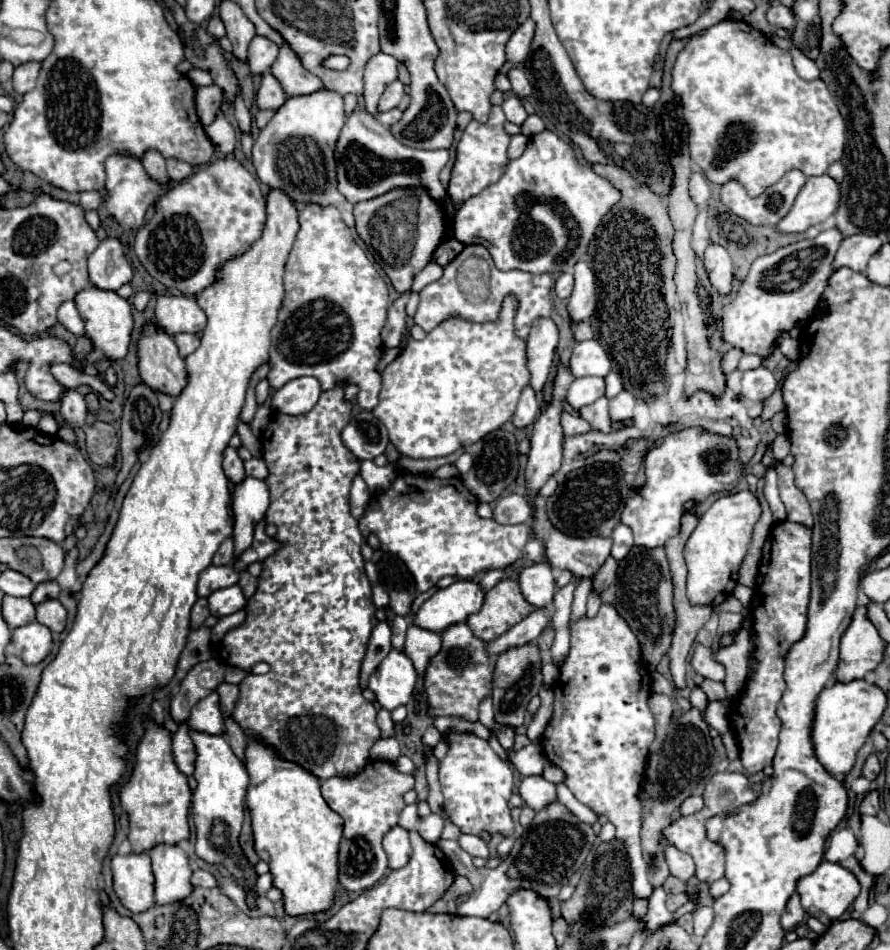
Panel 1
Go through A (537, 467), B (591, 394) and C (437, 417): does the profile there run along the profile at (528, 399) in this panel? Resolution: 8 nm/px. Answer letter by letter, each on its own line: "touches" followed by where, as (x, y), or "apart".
A: touches (535, 420)
B: apart
C: touches (517, 402)

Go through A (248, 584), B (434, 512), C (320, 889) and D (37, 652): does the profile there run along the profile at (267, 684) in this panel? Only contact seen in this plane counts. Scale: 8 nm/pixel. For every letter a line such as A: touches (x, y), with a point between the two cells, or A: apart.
A: touches (255, 589)
B: touches (360, 530)
C: touches (283, 759)
D: apart

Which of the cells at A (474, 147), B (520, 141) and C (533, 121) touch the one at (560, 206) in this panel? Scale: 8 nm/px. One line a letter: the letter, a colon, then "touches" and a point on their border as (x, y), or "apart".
A: touches (487, 186)
B: touches (522, 152)
C: touches (538, 132)

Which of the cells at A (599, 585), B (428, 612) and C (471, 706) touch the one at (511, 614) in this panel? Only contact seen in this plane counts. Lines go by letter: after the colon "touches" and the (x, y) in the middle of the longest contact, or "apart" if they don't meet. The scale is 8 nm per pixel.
A: apart
B: touches (479, 609)
C: touches (475, 634)

